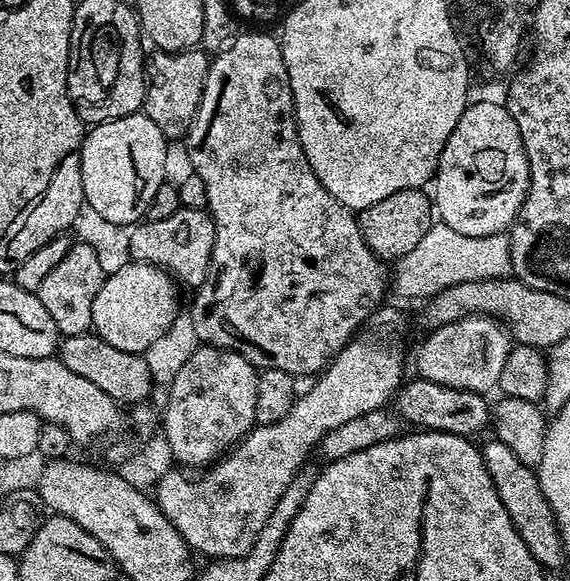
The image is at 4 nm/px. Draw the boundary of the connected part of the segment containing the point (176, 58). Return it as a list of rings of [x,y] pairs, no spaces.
[[[201,49],[187,51],[157,51],[148,64],[145,106],[143,113],[164,133],[166,140],[180,140],[186,134],[199,109],[203,85],[207,81],[210,56]]]

